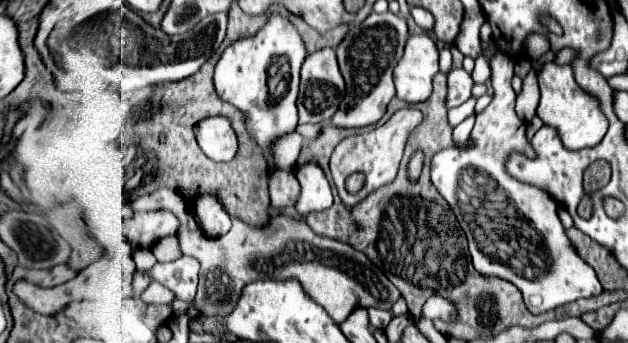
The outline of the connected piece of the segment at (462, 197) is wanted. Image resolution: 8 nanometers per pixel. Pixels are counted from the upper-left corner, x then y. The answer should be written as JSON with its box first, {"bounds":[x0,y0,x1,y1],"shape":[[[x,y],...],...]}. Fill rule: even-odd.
{"bounds":[431,53,603,315],"shape":[[[495,53],[495,57],[489,59],[493,99],[491,99],[491,103],[487,105],[487,109],[475,117],[475,127],[473,127],[473,131],[471,131],[471,147],[465,147],[465,149],[443,149],[443,151],[435,153],[435,157],[433,157],[433,161],[431,161],[431,181],[433,181],[433,185],[437,187],[437,191],[441,193],[441,197],[449,203],[449,207],[451,207],[451,211],[455,213],[455,217],[457,217],[461,229],[463,229],[465,235],[467,235],[467,239],[469,239],[469,253],[471,253],[471,259],[473,259],[475,269],[477,269],[481,275],[485,275],[485,277],[501,277],[501,279],[505,279],[505,281],[515,283],[517,289],[519,289],[521,295],[523,295],[523,301],[525,301],[527,309],[529,309],[531,313],[539,315],[539,313],[545,313],[545,311],[549,311],[549,309],[555,309],[557,305],[565,305],[565,303],[577,301],[577,299],[581,299],[581,297],[595,297],[595,295],[599,295],[603,289],[601,289],[601,283],[599,283],[599,279],[597,279],[593,267],[589,267],[589,265],[575,253],[571,241],[567,239],[565,229],[563,229],[563,225],[561,225],[561,221],[559,221],[559,215],[557,215],[557,201],[555,201],[549,193],[545,193],[543,189],[533,187],[533,185],[527,185],[527,183],[521,183],[521,181],[517,181],[517,179],[513,179],[513,177],[509,177],[509,175],[505,173],[503,161],[505,161],[505,155],[507,155],[507,153],[511,153],[511,151],[533,153],[533,149],[531,149],[531,145],[529,145],[529,141],[527,141],[527,137],[525,137],[525,123],[523,123],[523,121],[517,117],[517,113],[515,113],[515,91],[513,91],[513,87],[511,87],[513,65],[515,65],[513,57],[509,57],[509,55],[505,55],[505,53]]]}

